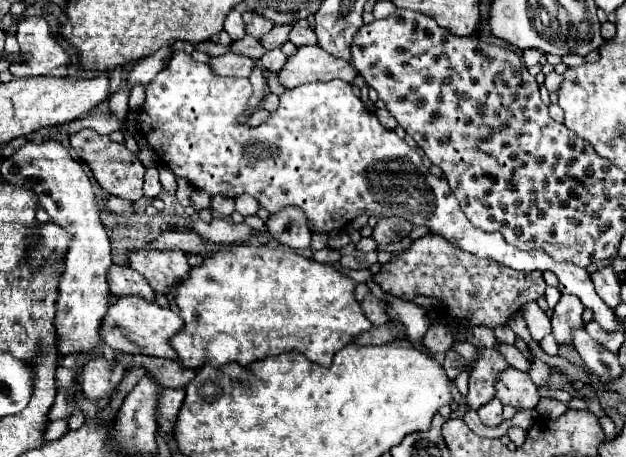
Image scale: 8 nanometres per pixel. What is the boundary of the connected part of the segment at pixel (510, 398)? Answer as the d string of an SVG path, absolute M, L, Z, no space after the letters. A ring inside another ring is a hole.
M514 367L506 369L496 381L496 397L502 401L502 405L512 405L516 409L532 409L540 401L538 387L528 373Z

